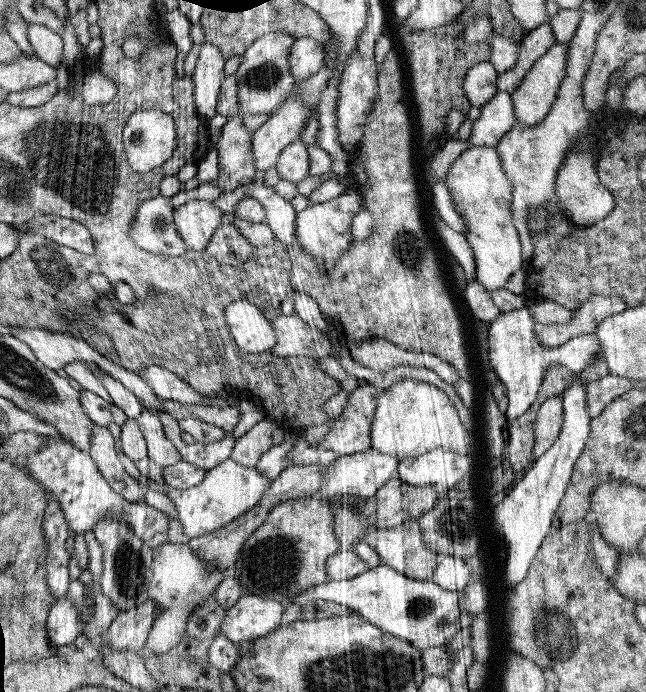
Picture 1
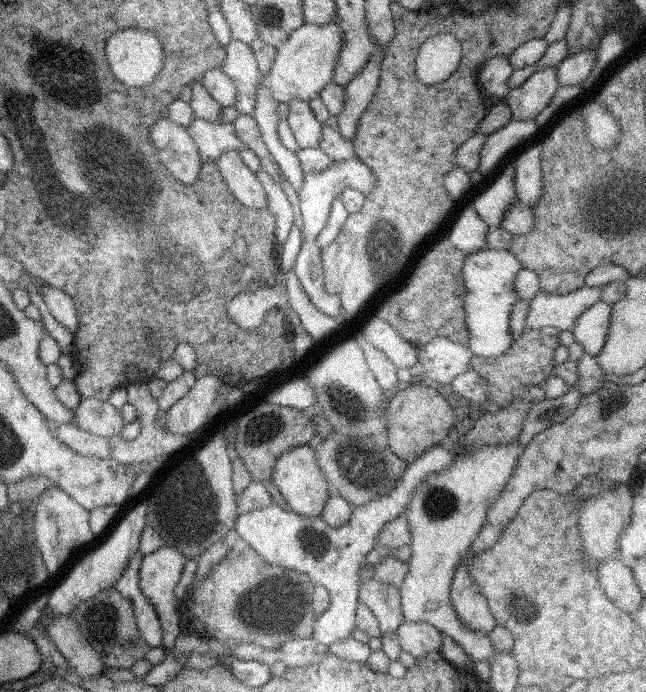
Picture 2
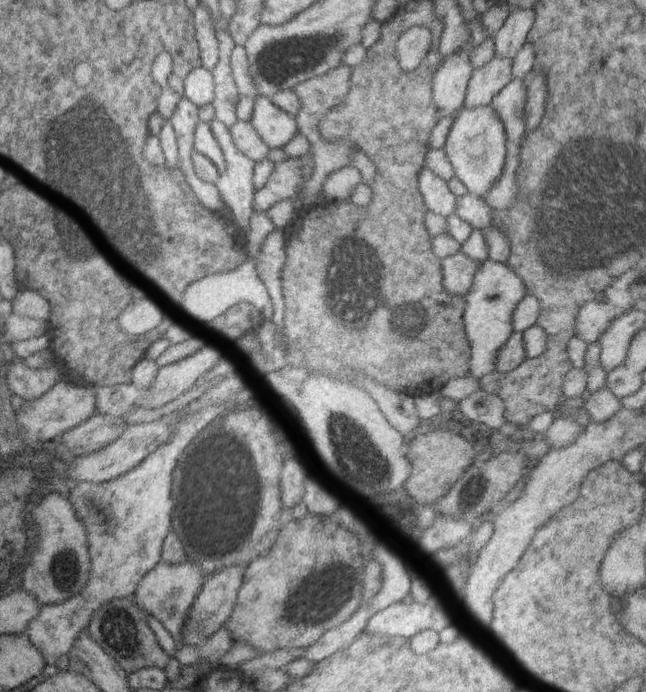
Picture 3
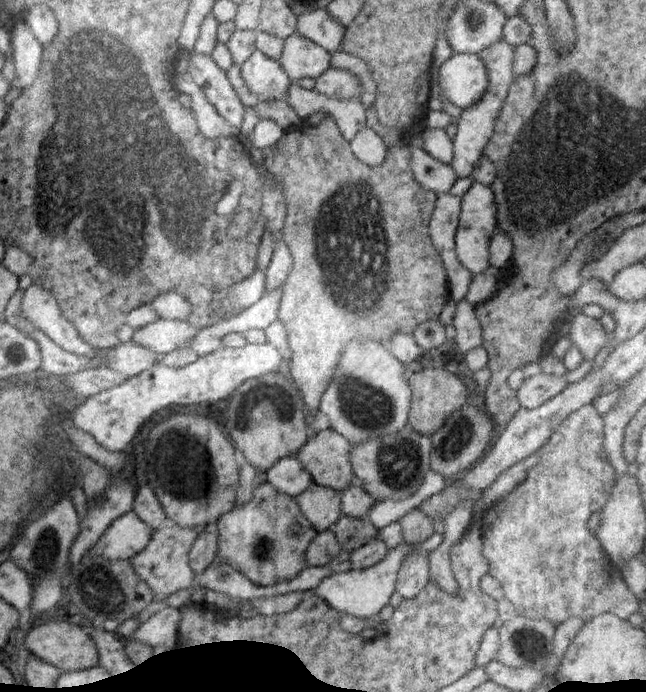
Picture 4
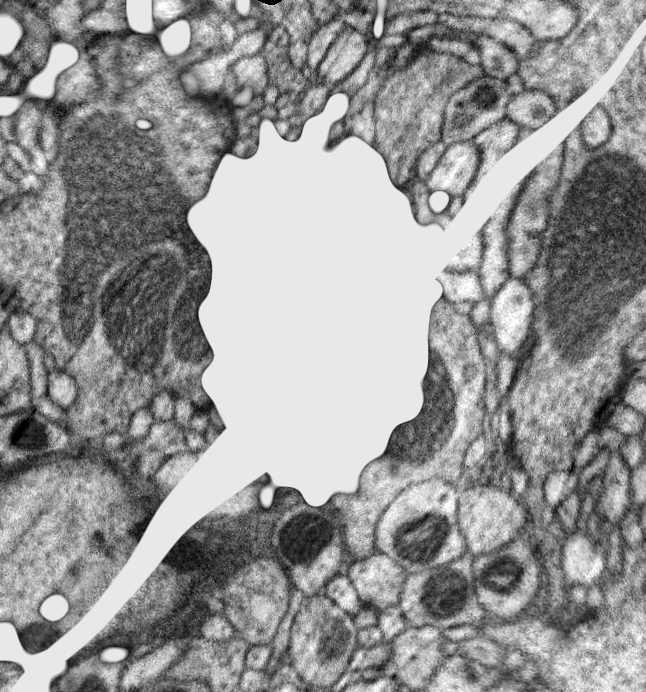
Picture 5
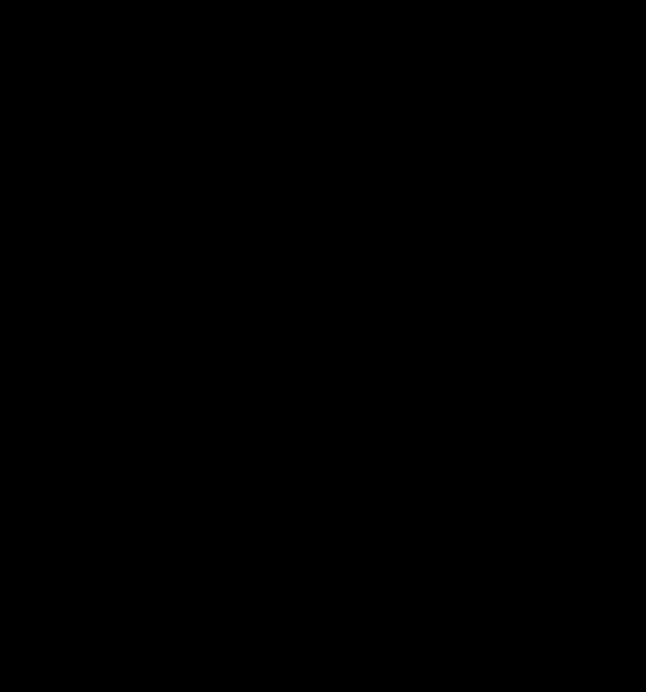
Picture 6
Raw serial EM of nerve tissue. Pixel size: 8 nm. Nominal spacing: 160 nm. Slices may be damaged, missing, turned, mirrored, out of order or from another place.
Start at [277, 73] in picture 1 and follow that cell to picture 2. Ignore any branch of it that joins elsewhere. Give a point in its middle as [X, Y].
[280, 8]

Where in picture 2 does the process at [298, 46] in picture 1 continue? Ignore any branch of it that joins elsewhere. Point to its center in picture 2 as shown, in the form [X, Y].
[320, 7]

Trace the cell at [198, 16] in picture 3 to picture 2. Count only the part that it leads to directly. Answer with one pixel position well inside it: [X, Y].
[241, 65]

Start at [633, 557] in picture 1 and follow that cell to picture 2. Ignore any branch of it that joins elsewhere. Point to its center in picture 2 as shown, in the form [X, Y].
[620, 586]

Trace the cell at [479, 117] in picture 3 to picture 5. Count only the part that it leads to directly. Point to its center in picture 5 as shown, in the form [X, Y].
[453, 174]

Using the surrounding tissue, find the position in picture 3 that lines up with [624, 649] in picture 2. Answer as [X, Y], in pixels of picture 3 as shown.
[624, 662]

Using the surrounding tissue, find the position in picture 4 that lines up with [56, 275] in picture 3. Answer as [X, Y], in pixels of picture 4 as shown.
[37, 219]

